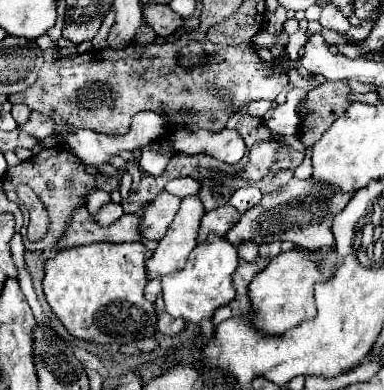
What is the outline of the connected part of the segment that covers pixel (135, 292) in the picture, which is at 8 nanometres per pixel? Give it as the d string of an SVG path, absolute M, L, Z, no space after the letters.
M141 241L137 243L93 243L93 245L81 245L73 249L57 251L53 259L47 259L45 263L45 279L43 279L43 291L45 299L51 305L57 319L65 325L65 329L85 341L103 343L103 345L127 345L133 341L139 341L143 337L153 337L157 331L157 313L153 303L145 301L143 289L147 285L147 269L145 263L153 255L151 249L147 249Z

